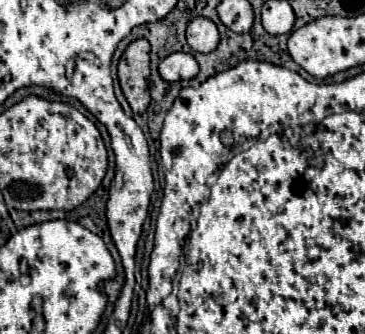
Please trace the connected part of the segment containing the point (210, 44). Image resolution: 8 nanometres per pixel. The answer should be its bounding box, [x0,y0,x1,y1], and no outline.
[187,18,219,52]

